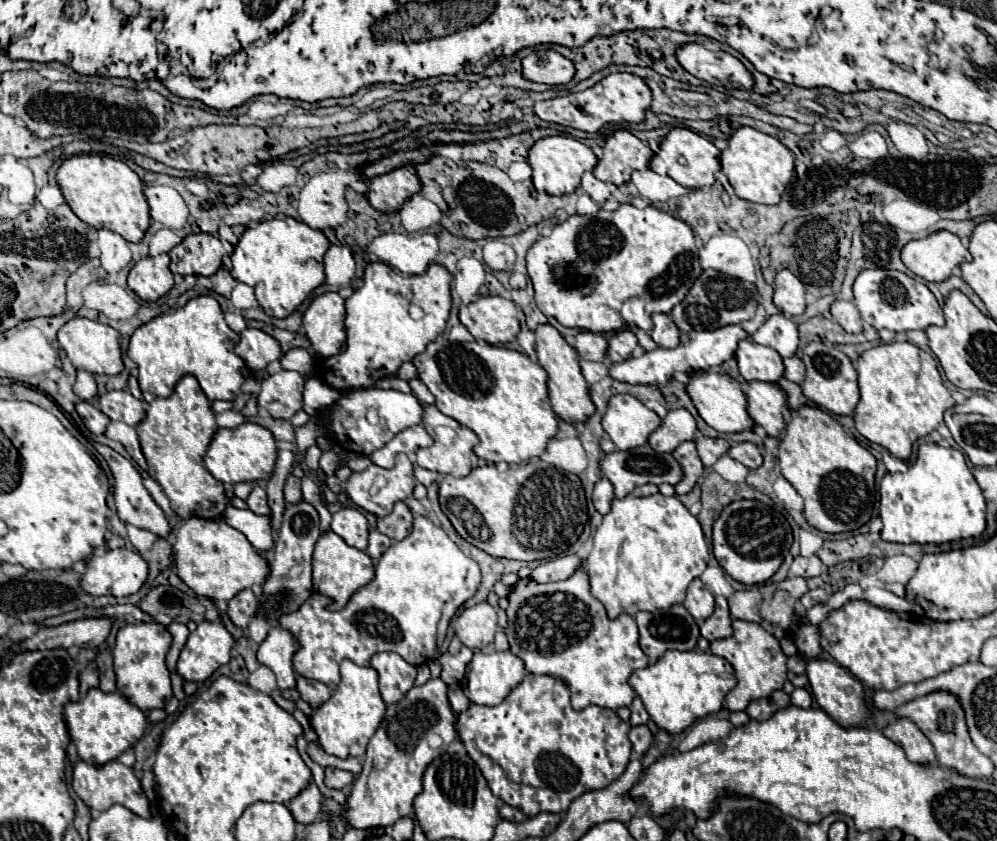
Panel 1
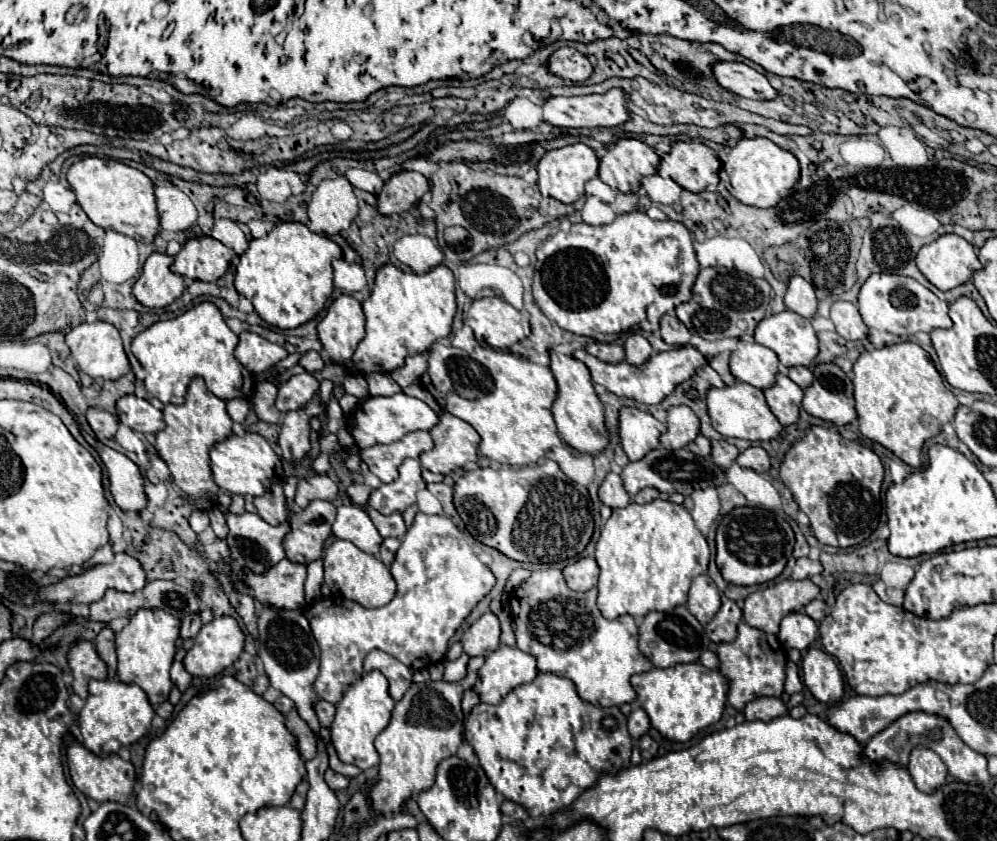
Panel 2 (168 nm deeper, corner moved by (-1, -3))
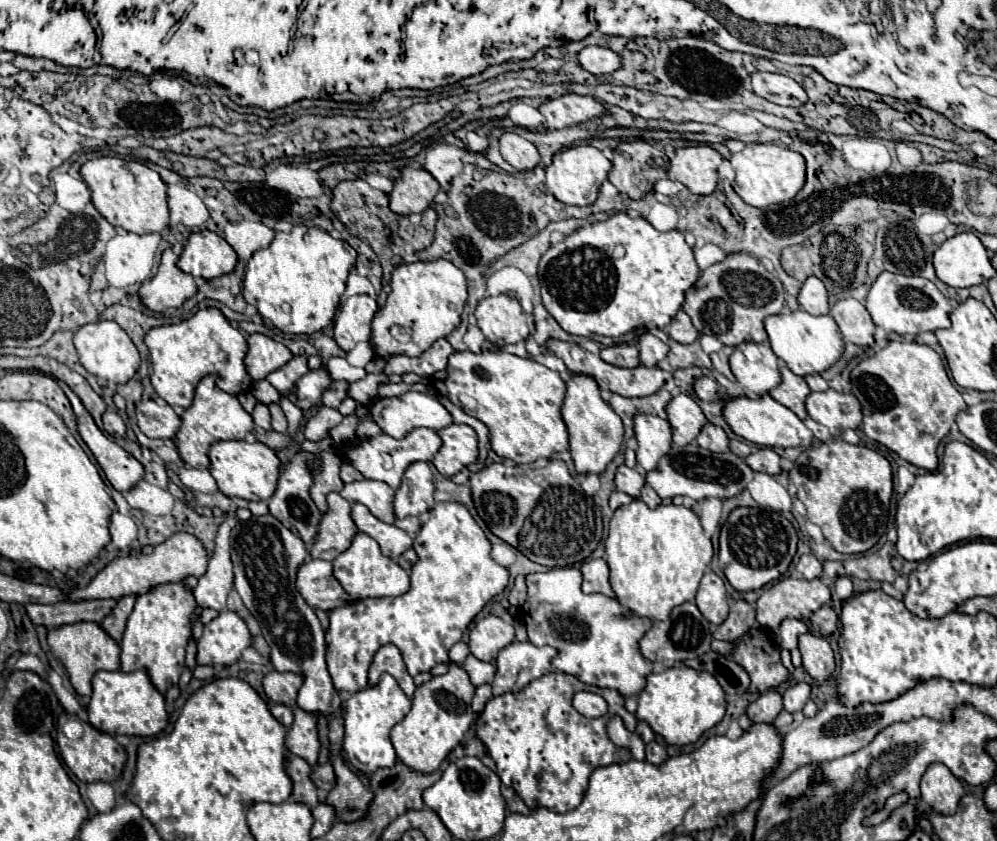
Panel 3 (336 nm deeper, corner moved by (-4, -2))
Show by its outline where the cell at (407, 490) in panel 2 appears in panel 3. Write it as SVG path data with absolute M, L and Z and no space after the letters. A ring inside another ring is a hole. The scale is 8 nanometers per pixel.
M413 462L405 474L399 490L393 498L393 510L397 518L423 516L433 508L435 482L427 462Z

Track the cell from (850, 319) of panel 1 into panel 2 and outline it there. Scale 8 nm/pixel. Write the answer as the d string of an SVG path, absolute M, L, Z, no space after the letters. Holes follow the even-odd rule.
M836 301L830 311L830 319L836 325L836 333L850 341L860 341L868 337L868 327L864 325L860 311L854 303L848 301Z

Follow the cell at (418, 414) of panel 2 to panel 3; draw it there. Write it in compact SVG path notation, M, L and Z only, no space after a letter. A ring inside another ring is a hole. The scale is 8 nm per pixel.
M407 392L397 398L379 398L369 406L371 418L383 434L405 438L413 428L441 430L453 420L437 398L423 392Z

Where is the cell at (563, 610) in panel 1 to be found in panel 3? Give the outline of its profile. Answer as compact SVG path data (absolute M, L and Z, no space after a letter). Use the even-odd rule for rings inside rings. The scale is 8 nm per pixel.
M551 568L547 572L537 572L527 576L527 600L519 608L521 618L527 626L529 642L549 644L557 648L557 656L551 666L557 672L571 674L583 684L619 690L623 698L639 694L645 686L645 676L653 670L653 664L639 652L639 638L651 628L649 618L625 618L625 608L605 594L583 594L581 592L581 572L577 568Z

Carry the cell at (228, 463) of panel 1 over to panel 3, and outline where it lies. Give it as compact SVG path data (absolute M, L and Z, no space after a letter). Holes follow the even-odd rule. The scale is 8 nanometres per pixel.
M245 440L215 442L209 450L209 460L211 460L209 472L225 496L239 496L245 500L267 500L277 488L281 460L269 446L263 446L263 442L253 444Z

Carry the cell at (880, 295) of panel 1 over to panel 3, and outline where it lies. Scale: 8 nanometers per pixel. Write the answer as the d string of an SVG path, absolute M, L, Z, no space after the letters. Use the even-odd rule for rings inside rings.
M893 272L879 274L865 300L865 308L871 314L875 326L883 328L885 332L897 332L901 336L915 336L919 332L949 328L949 314L956 305L953 299L945 298L933 282L919 276L903 276Z

